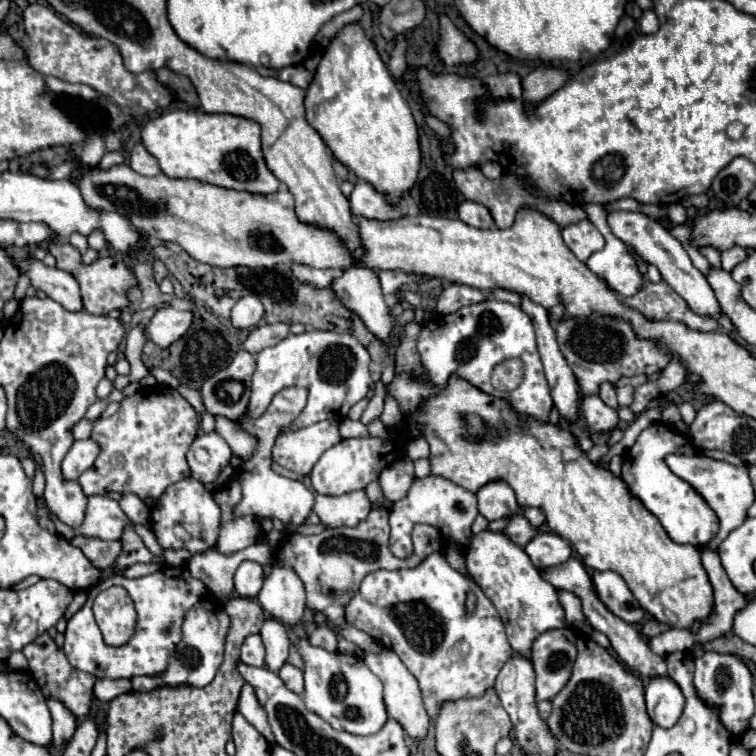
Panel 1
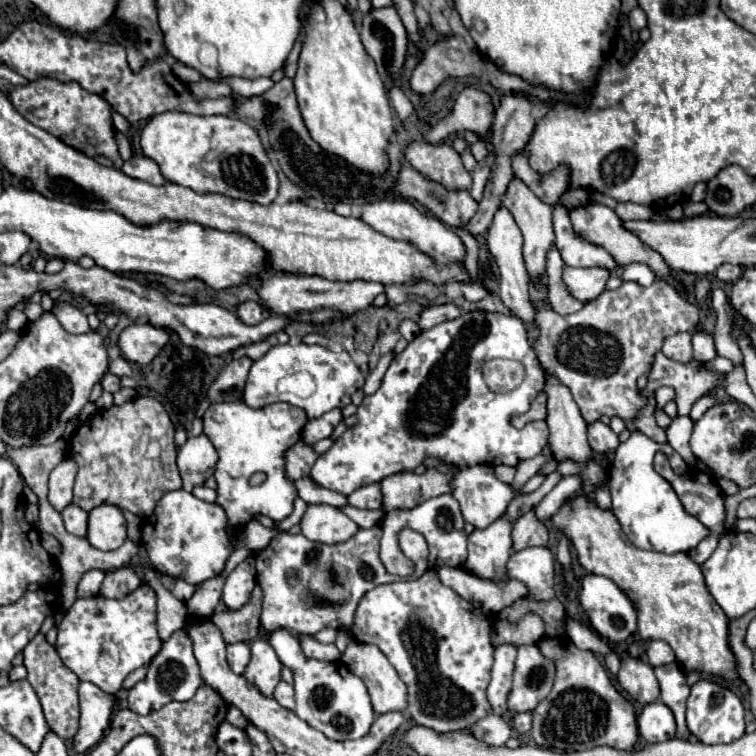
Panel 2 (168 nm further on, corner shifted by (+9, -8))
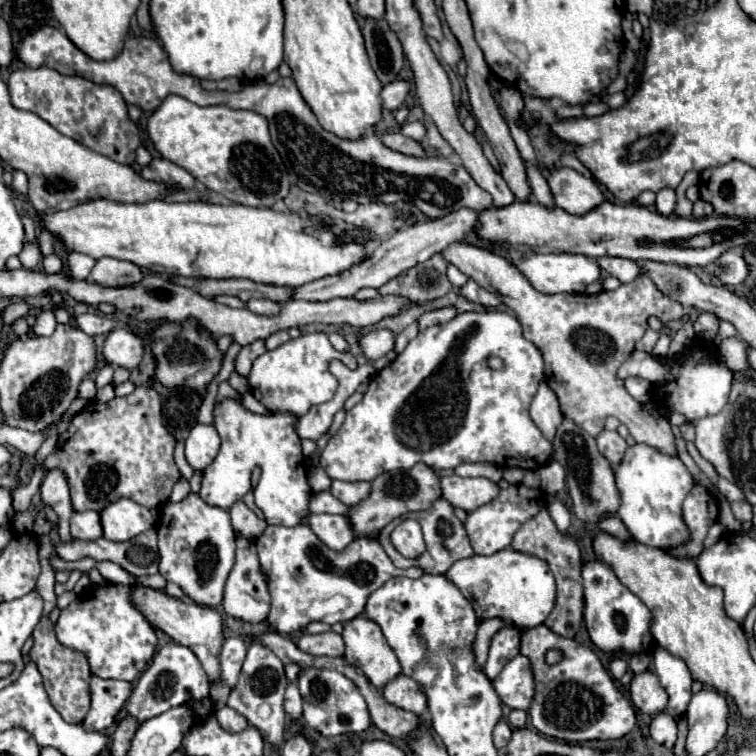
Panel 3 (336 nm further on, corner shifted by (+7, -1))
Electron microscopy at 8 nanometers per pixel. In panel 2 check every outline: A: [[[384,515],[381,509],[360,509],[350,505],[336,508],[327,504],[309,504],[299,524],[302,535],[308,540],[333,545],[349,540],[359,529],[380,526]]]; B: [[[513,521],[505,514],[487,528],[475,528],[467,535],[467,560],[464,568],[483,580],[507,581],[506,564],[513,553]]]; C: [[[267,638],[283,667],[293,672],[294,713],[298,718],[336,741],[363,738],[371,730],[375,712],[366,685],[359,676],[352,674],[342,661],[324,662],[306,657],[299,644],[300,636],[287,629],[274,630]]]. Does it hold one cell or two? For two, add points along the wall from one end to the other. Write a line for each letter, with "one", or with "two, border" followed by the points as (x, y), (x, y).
A: two, border (338, 508), (349, 517), (359, 528)
B: one
C: one

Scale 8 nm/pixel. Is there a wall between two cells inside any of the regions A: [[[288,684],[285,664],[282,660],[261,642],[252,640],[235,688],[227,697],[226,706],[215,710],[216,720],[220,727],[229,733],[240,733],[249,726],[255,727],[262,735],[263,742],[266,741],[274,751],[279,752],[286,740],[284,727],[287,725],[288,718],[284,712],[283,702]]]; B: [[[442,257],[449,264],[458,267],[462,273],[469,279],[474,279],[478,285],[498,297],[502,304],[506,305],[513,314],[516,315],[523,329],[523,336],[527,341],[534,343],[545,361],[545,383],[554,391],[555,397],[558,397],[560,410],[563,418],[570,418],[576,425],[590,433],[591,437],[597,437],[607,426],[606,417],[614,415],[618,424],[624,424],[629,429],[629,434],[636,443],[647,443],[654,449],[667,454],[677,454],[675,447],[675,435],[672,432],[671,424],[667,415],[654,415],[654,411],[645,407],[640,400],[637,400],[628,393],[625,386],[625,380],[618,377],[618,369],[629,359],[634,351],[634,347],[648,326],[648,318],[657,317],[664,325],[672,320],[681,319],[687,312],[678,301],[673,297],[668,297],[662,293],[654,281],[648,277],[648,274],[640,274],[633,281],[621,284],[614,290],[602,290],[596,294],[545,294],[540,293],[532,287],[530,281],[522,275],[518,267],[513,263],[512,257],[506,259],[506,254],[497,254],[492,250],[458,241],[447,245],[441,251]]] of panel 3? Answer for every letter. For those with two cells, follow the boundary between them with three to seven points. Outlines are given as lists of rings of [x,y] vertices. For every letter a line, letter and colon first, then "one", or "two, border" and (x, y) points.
A: two, border (226, 706), (239, 712), (249, 725)
B: one

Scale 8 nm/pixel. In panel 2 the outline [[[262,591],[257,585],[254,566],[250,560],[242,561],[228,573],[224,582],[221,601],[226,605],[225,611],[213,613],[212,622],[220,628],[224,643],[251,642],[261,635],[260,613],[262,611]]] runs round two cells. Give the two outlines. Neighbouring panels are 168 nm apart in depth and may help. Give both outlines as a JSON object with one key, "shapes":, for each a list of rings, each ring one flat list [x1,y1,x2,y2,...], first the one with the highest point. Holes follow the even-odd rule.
{"shapes":[[[250,560,242,561,228,573,224,582,221,601,227,609,243,608,250,601,251,595,257,585,254,566]],[[256,585,250,601,236,610,226,609,213,613,212,622,220,628,224,643,251,642,261,635,260,613,262,611,262,591]]]}

